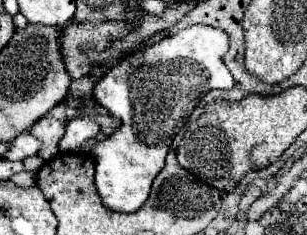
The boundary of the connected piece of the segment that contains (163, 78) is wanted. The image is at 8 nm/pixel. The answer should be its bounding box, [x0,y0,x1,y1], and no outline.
[91,25,233,211]

